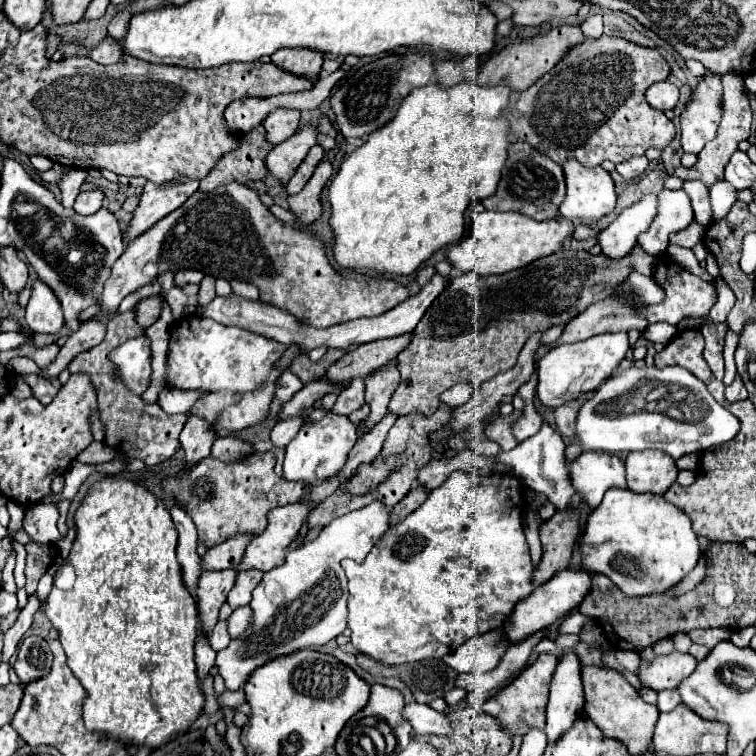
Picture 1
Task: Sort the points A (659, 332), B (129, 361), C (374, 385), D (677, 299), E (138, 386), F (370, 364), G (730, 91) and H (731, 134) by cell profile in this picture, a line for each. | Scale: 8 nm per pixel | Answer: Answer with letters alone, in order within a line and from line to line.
A
B E
C
D
F
G H

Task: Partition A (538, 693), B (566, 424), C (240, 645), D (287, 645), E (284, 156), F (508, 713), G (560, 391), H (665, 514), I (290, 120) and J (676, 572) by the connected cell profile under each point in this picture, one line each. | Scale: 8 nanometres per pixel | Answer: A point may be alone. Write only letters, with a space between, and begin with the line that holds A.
A F
B
C D
E
G
H J
I

